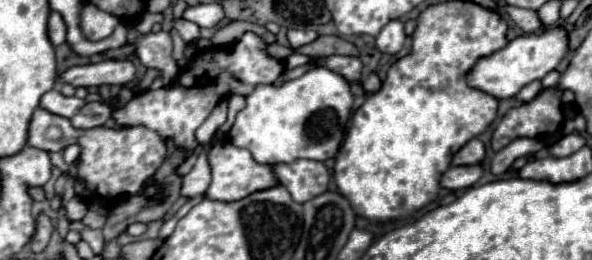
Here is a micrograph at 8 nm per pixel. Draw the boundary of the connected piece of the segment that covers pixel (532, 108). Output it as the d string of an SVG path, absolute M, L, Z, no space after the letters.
M555 88L543 90L531 102L525 102L517 108L511 108L499 122L491 146L493 150L501 150L507 146L513 136L529 136L543 138L553 134L563 122L561 110L561 92Z

